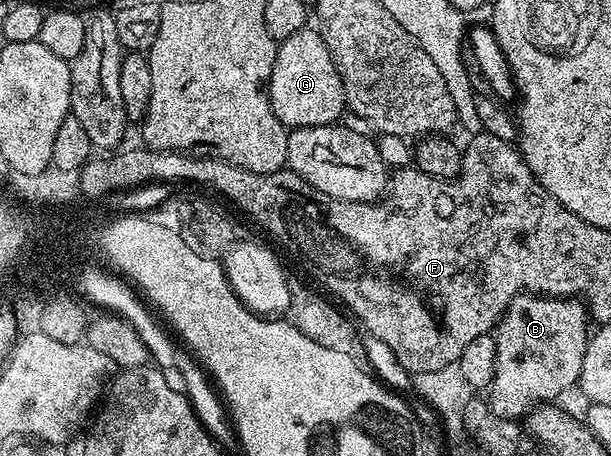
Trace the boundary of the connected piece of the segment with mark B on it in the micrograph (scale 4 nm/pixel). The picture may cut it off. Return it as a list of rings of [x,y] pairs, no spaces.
[[[517,295],[509,303],[504,316],[496,324],[496,375],[492,378],[490,406],[496,415],[513,421],[527,416],[530,405],[537,401],[556,401],[560,387],[575,388],[580,382],[582,357],[588,348],[590,338],[590,316],[579,299],[553,299],[543,295]]]

